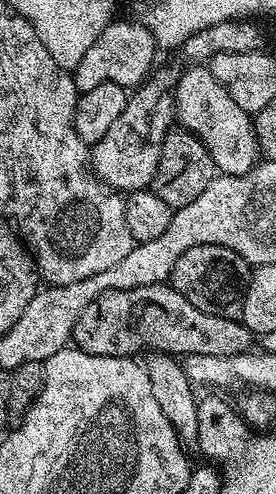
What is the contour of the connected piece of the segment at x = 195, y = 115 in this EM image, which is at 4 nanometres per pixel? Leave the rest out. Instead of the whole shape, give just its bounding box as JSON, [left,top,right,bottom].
[173,66,259,176]

